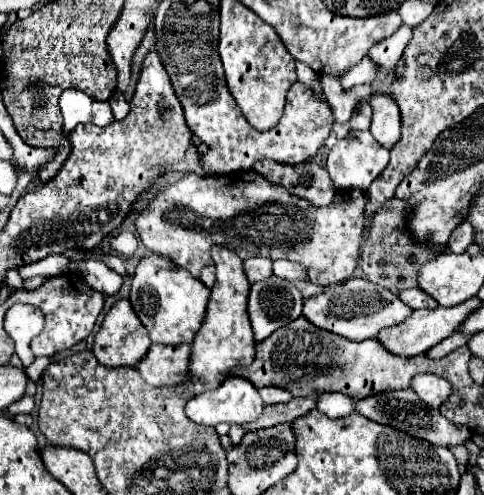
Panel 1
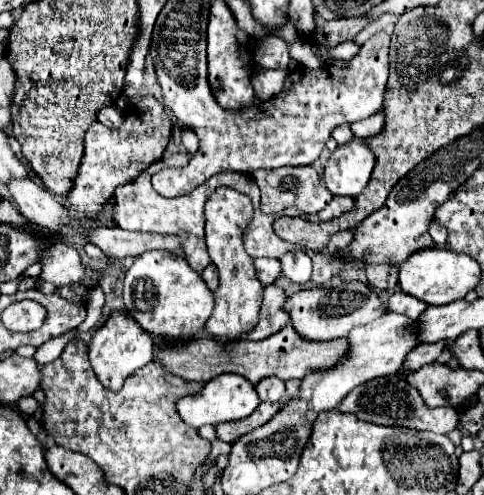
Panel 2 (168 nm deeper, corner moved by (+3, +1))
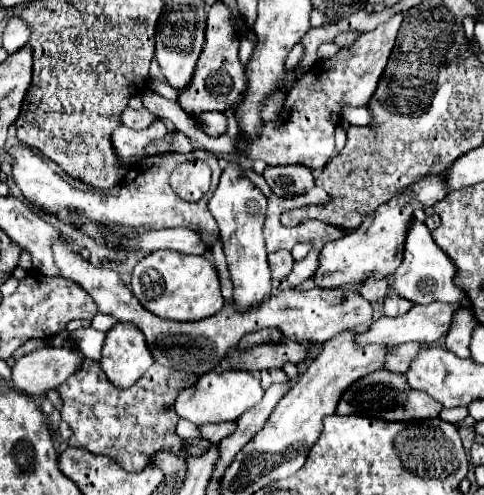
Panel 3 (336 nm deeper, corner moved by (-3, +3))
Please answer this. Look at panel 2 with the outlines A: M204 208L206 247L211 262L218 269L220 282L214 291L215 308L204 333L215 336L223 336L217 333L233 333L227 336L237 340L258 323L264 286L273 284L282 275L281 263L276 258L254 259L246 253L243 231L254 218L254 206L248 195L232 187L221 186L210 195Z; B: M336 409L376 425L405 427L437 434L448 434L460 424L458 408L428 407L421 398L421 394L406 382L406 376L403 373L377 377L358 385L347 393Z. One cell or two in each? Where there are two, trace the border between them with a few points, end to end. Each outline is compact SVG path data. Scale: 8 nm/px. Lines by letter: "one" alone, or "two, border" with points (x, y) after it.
A: two, border (254, 259), (253, 264), (256, 276), (264, 285)
B: one

